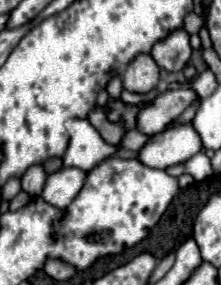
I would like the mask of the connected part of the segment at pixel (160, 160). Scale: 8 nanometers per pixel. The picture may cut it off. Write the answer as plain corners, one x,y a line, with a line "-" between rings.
168,125
162,133
154,135
150,143
140,151
140,161
154,169
166,169
194,157
202,149
202,141
192,125
176,127

